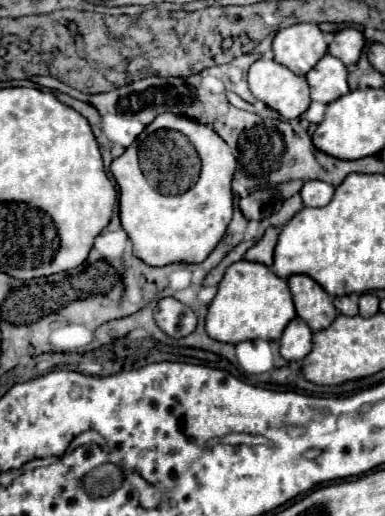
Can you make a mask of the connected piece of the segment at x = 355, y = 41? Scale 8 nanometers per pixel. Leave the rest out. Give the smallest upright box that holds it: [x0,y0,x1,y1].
[328,28,364,66]

